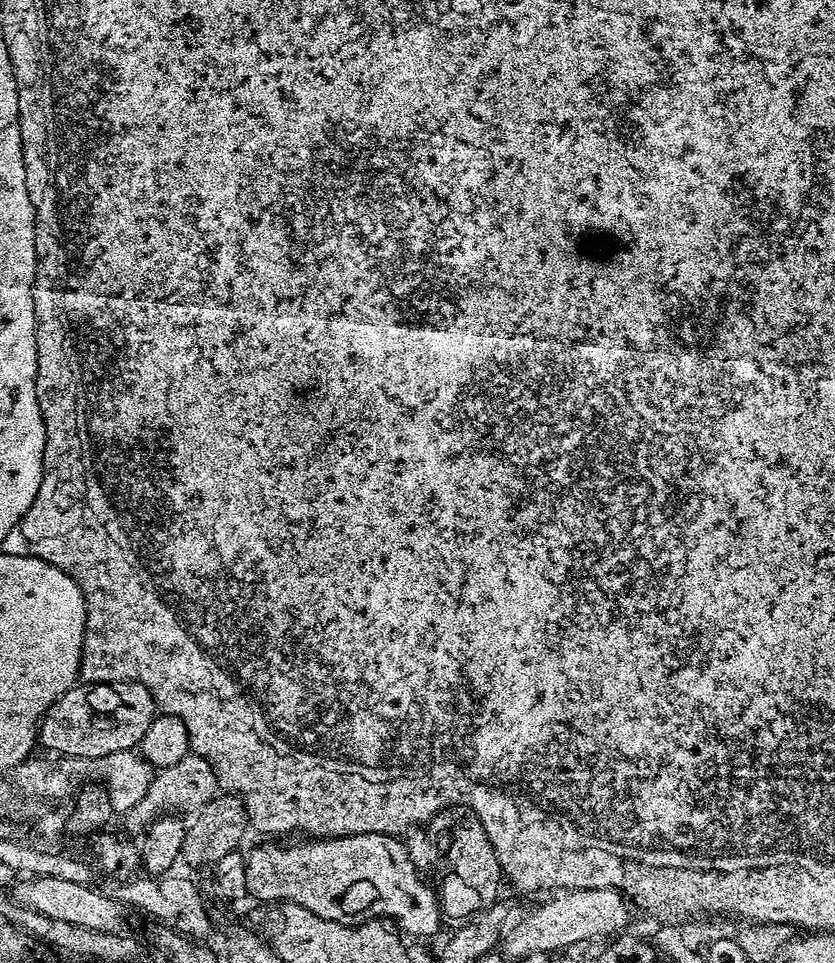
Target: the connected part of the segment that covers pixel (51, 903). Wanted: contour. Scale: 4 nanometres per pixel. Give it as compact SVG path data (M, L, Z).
M49 876L24 878L21 881L20 885L17 883L11 889L12 899L38 914L46 914L46 918L74 922L74 926L86 926L86 930L98 930L99 932L118 932L125 927L123 924L126 906L110 898L103 891L95 892L95 887L78 882L65 882L62 878L50 878Z

